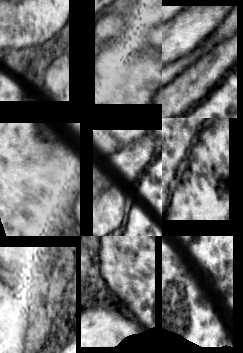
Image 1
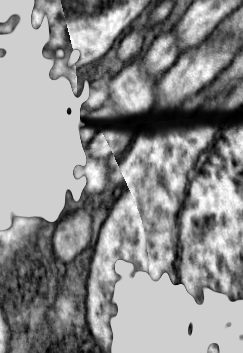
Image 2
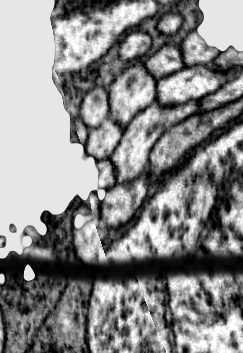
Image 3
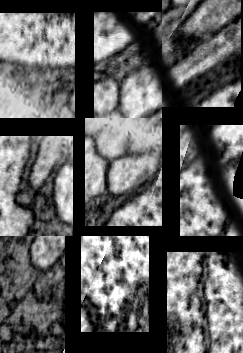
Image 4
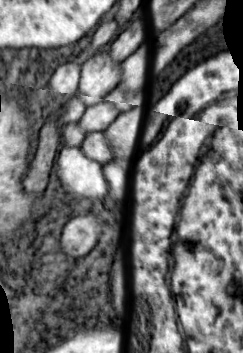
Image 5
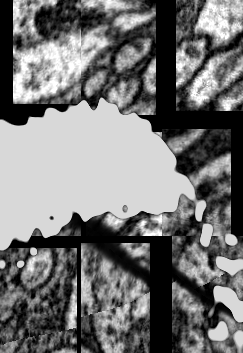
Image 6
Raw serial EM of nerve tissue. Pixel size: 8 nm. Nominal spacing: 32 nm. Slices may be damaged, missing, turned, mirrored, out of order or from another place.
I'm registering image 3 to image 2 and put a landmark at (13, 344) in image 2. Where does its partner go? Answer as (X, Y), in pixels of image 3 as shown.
(13, 345)

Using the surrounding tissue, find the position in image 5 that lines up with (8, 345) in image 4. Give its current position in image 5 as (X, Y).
(57, 332)

